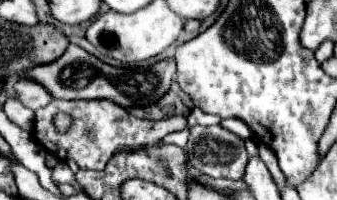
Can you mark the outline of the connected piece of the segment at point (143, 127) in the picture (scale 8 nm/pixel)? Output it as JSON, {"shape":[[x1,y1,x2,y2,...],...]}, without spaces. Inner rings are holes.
{"shape":[[53,99,47,107,39,109,35,113,35,127,33,137,37,143,45,147,45,151,53,153,57,159,67,161,73,159,81,169,105,169,107,161,113,157,115,151,125,147,147,147,157,141,161,141,165,135,173,131,183,131,187,127,187,115,173,115,159,121,149,119,137,119,127,109,119,107,117,103,111,103,109,99,97,99,97,101,65,101,65,99],[57,113,67,113,73,117,73,123,67,131,57,131,53,127,53,117]]}

